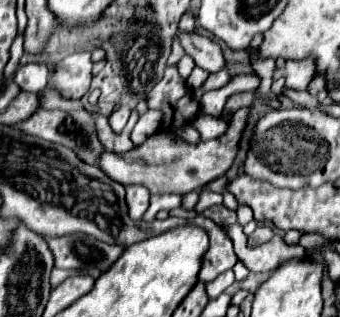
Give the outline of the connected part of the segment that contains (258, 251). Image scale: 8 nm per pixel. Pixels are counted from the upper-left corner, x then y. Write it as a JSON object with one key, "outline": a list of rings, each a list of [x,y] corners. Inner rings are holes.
{"outline":[[[241,226],[239,228],[227,228],[227,236],[233,242],[233,250],[237,258],[251,270],[251,272],[273,272],[281,262],[303,258],[305,248],[301,244],[289,246],[283,242],[283,234],[275,230],[275,236],[257,248],[247,246],[247,236],[243,236]]]}

